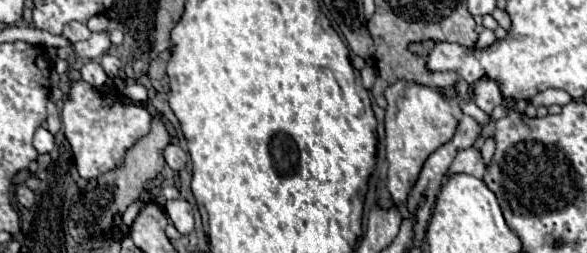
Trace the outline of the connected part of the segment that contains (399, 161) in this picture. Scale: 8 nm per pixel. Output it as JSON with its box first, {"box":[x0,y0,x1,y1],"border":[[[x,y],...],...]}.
{"box":[386,82,458,206],"border":[[[396,82],[386,88],[386,158],[388,158],[388,192],[396,206],[404,206],[426,158],[446,144],[458,126],[450,102],[438,88],[418,86],[414,82]]]}

